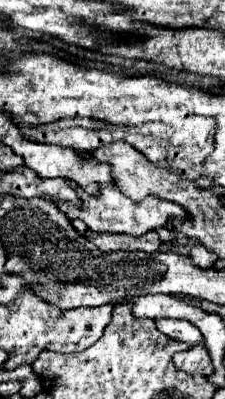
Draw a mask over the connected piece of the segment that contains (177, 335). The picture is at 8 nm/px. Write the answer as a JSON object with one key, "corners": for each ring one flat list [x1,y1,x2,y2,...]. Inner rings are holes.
{"corners":[[160,319,158,321,158,331,162,331,164,335,168,335,170,339,184,341,188,345,204,343,204,337,202,337,200,329,194,327,192,323,182,321,182,319]]}

